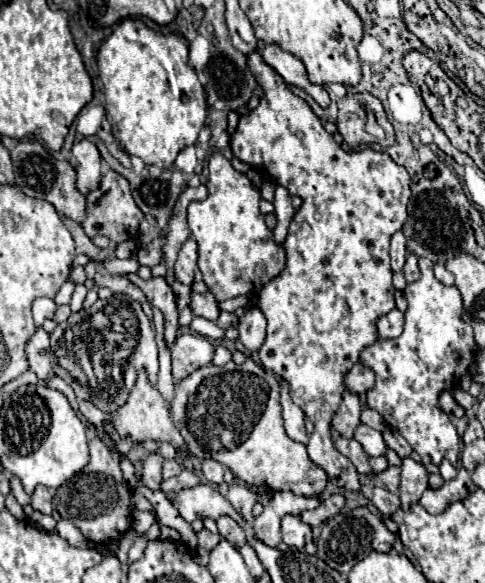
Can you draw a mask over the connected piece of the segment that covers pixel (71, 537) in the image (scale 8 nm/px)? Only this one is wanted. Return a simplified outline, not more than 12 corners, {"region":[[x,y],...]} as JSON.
{"region":[[56,522],[52,532],[76,548],[88,548],[88,540],[72,522]]}

